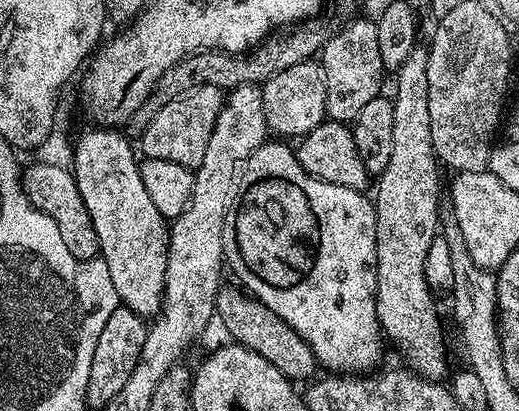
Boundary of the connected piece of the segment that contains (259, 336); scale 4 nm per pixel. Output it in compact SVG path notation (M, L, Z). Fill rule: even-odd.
M223 288L215 301L218 321L223 321L224 328L235 337L232 339L238 345L257 352L257 356L265 356L265 360L269 360L269 364L273 364L273 368L291 379L292 383L299 384L302 378L314 379L317 363L309 344L305 344L305 340L301 340L301 336L297 336L297 332L289 324L285 324L281 316L265 308L265 304L261 304L254 297L246 297L242 298L235 290Z

